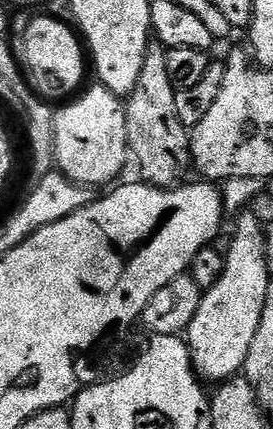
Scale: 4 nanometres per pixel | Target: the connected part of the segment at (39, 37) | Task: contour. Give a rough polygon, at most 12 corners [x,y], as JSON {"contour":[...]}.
{"contour":[[54,17],[22,33],[31,90],[61,102],[77,94],[88,57],[79,34]]}

